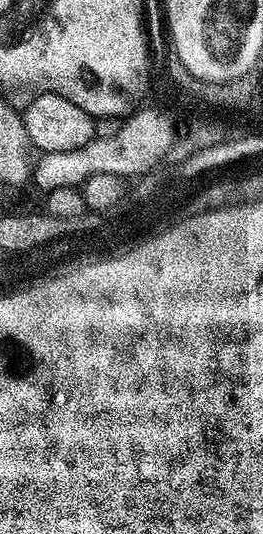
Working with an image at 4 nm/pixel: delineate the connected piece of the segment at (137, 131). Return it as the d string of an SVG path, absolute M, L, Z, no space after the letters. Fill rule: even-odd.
M155 112L139 114L119 136L93 138L83 148L75 148L72 152L51 152L41 154L36 159L32 179L37 182L43 192L55 188L78 188L85 185L91 176L99 176L103 172L118 174L120 178L132 179L132 174L145 174L157 161L164 159L167 140L171 136L169 124L163 116Z

